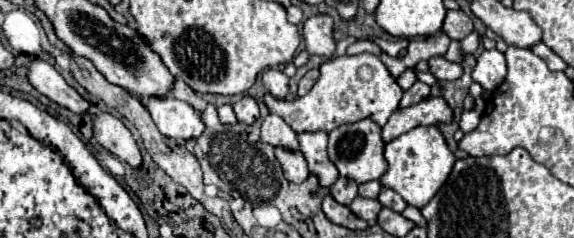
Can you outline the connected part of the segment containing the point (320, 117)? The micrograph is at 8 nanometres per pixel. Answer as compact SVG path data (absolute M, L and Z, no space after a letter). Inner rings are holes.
M374 54L338 56L330 58L320 68L320 78L314 88L296 100L278 100L270 94L264 96L272 114L278 114L296 134L298 132L332 132L340 124L354 124L356 120L370 118L378 126L384 126L402 100L402 90L390 76L388 68Z

